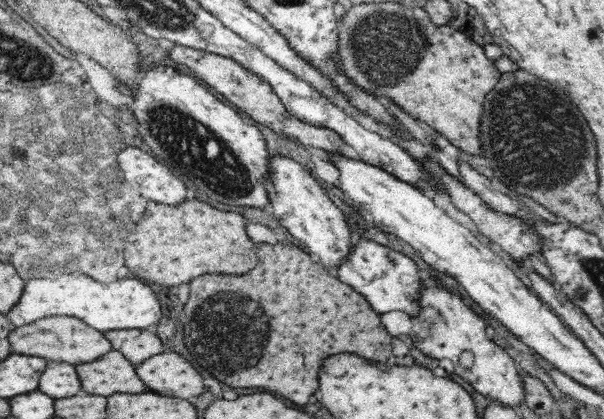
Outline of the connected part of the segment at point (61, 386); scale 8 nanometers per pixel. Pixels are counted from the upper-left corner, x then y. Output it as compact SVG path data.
M53 361L47 363L47 369L39 381L39 391L47 393L53 399L61 399L61 397L71 397L79 393L79 389L81 389L81 383L73 365L53 363Z

